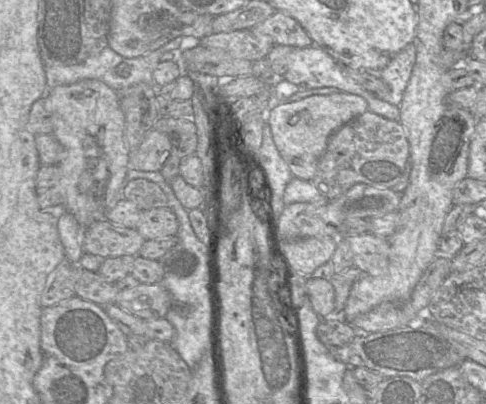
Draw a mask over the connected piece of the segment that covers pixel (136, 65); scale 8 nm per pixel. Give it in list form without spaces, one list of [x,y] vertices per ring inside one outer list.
[[[182,36],[176,37],[160,48],[135,58],[125,58],[107,46],[97,55],[89,57],[85,61],[75,65],[45,65],[47,89],[50,90],[59,85],[71,85],[85,79],[102,81],[114,91],[128,88],[137,83],[146,83],[150,86],[155,86],[153,72],[160,62],[160,57],[168,51],[177,49],[181,42]]]

